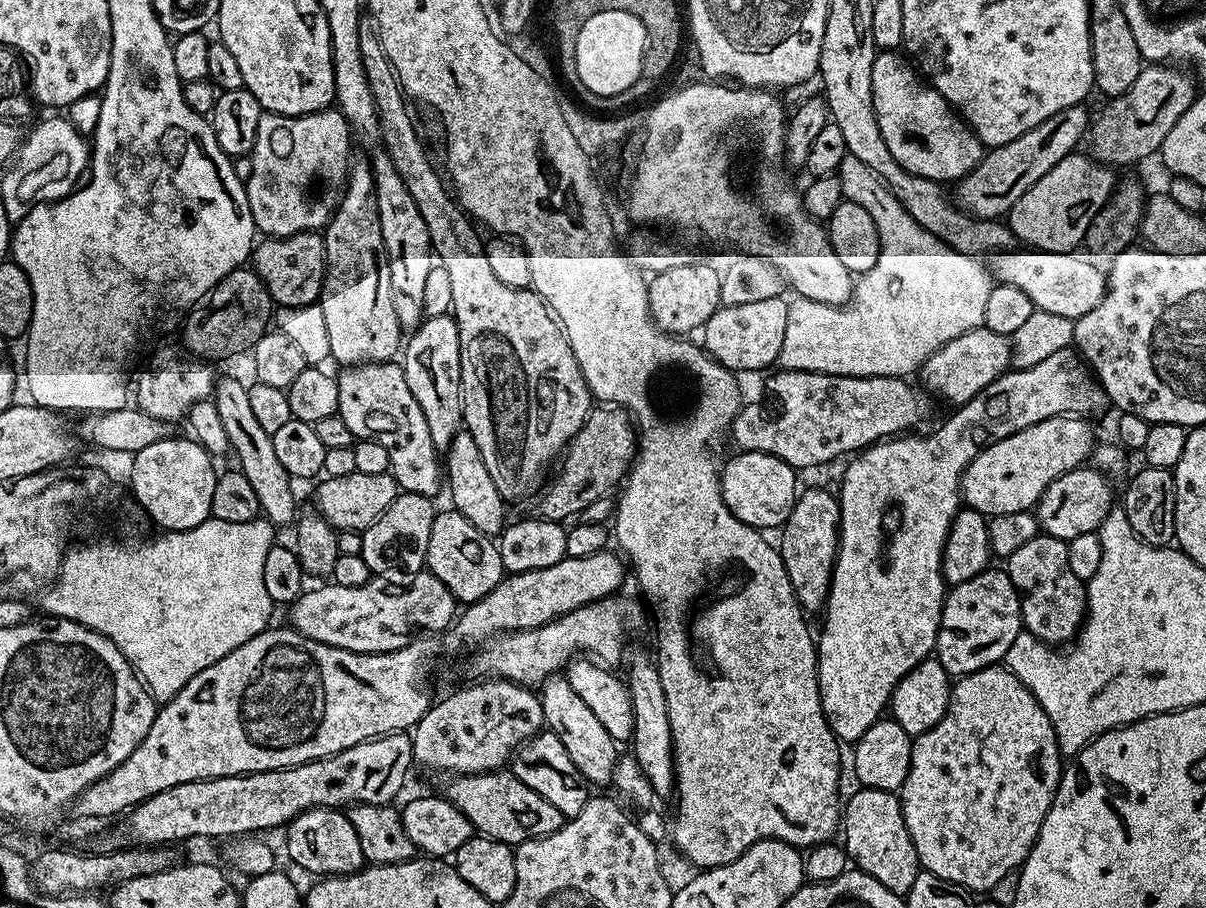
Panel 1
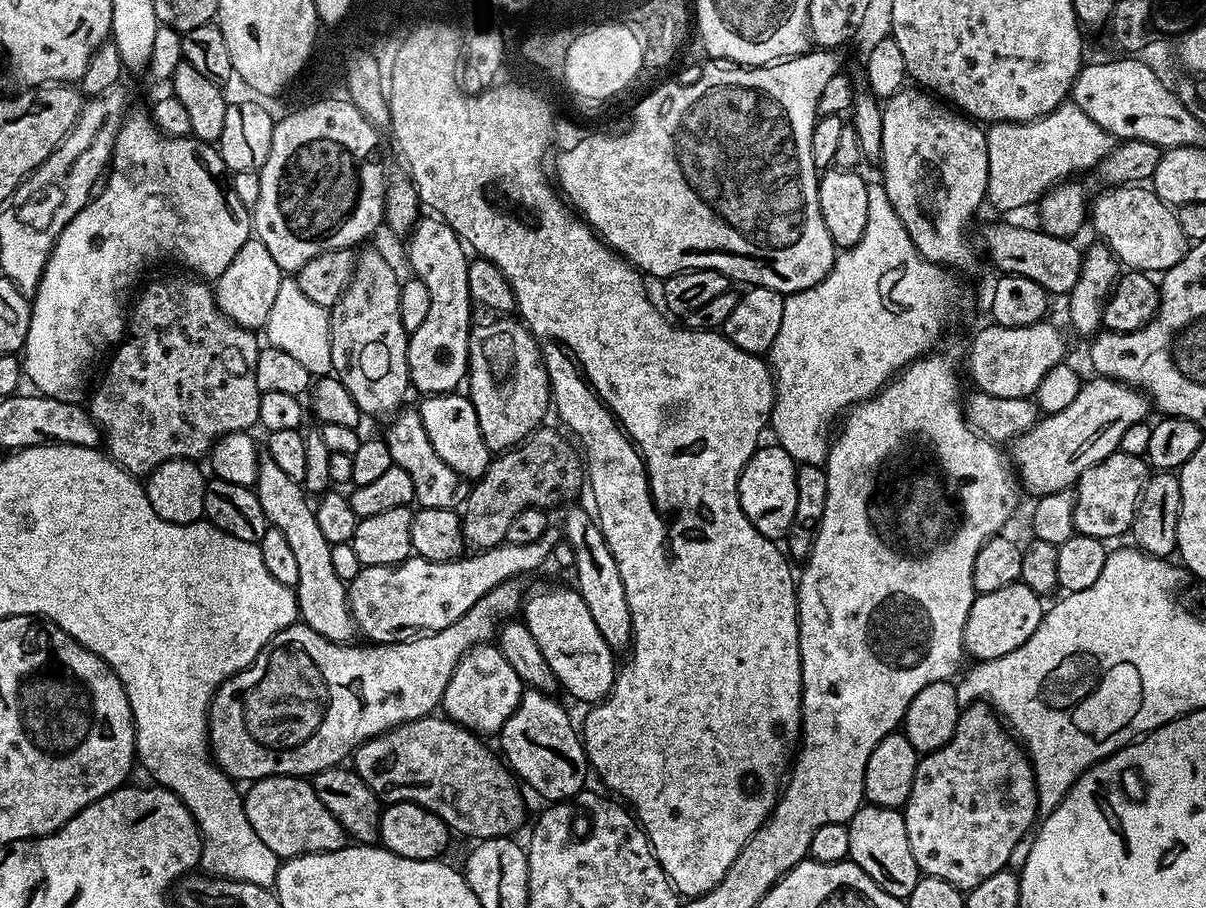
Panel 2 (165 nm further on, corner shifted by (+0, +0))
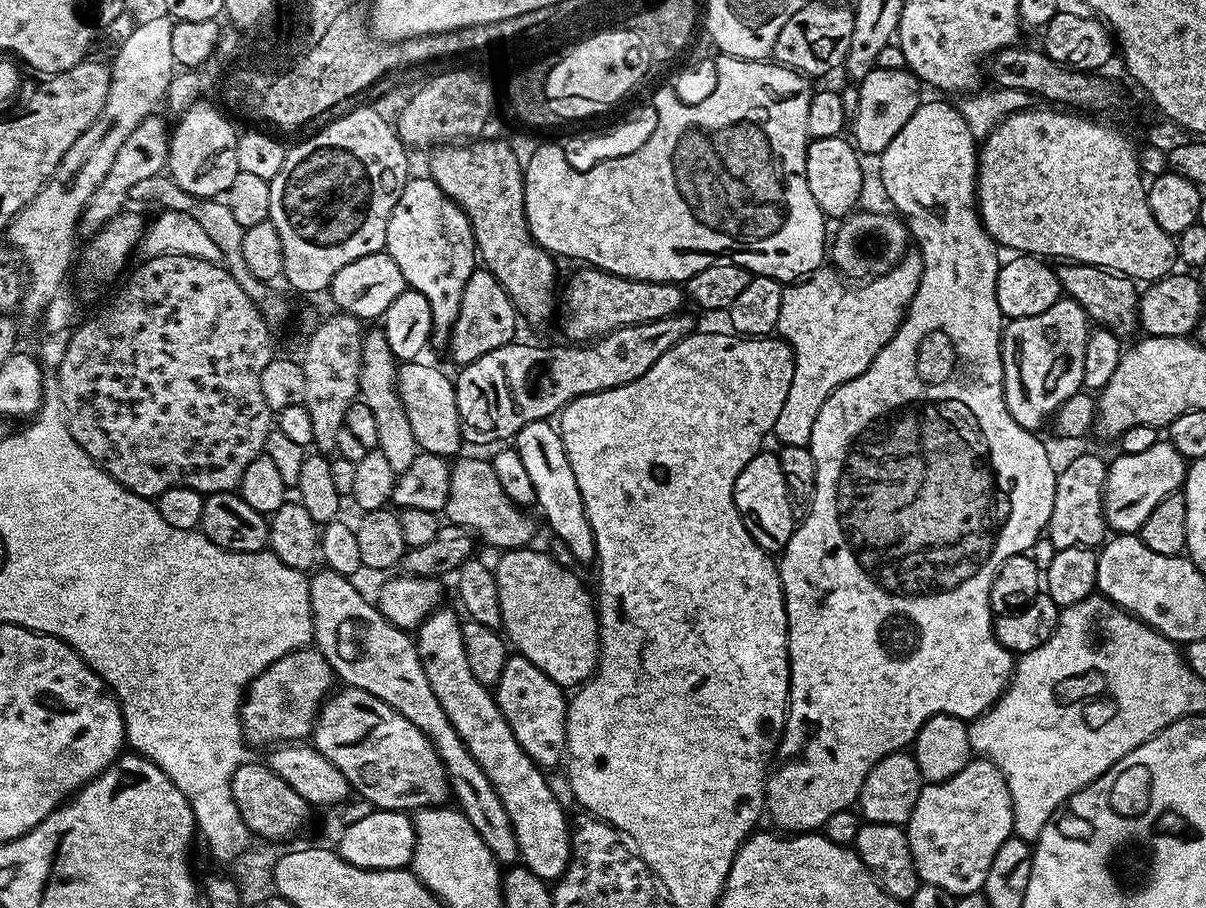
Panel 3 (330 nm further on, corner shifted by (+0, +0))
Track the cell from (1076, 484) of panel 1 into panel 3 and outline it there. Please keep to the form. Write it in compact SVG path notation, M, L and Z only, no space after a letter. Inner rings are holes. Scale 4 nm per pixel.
M1160 438L1150 450L1138 454L1120 452L1108 464L1104 483L1104 520L1116 534L1139 533L1142 522L1150 518L1150 510L1167 496L1179 493L1184 483L1186 461L1167 439Z

